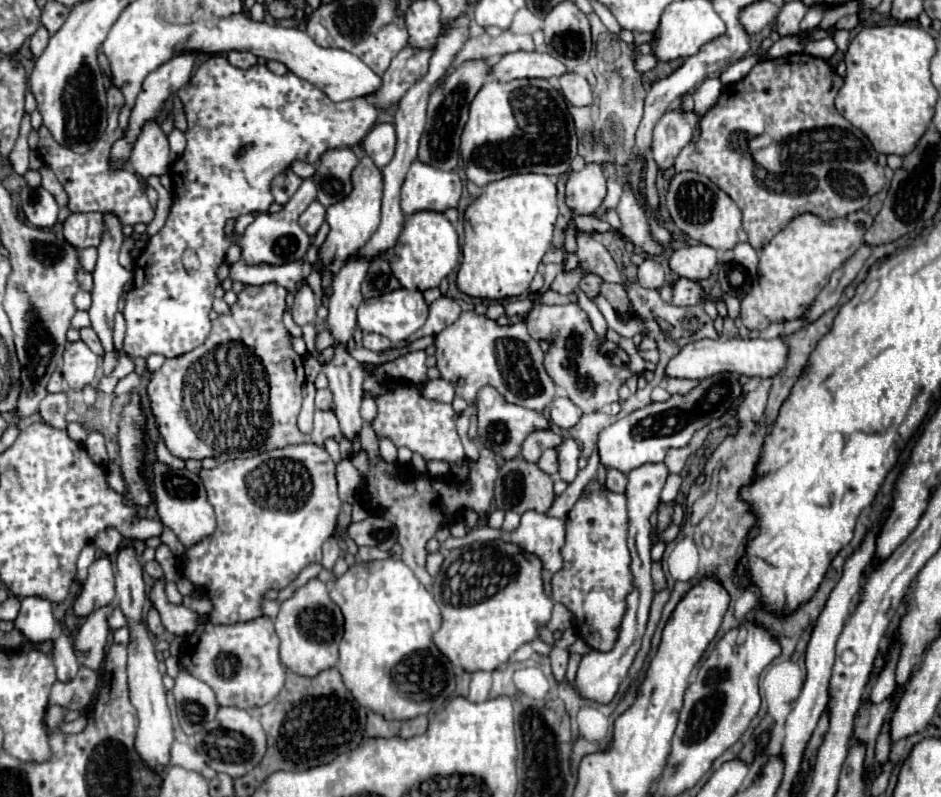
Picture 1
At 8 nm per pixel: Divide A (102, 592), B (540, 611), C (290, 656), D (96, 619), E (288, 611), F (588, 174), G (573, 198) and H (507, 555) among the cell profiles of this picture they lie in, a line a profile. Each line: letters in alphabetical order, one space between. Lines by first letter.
A
B H
C E
D
F G

